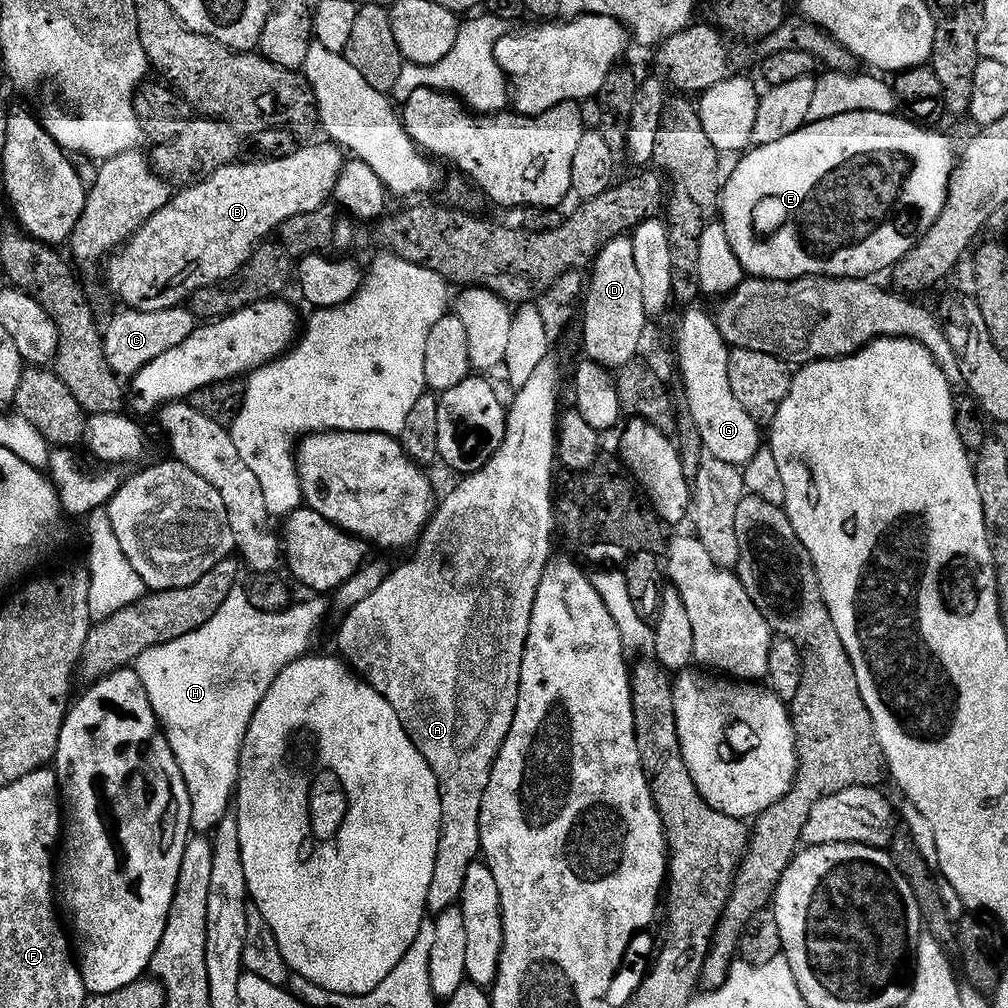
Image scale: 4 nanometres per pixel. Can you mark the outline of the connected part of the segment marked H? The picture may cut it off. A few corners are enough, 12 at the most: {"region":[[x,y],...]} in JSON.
{"region":[[238,586],[134,667],[192,827],[229,815],[246,730],[309,655],[327,599],[263,612]]}

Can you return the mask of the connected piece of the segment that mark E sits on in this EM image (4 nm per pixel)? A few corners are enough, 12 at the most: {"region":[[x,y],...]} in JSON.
{"region":[[900,114],[739,157],[749,277],[875,277],[942,214],[957,153]]}

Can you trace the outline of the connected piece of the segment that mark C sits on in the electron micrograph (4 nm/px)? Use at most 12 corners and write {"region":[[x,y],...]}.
{"region":[[181,306],[124,308],[103,329],[106,359],[131,378],[198,327]]}

